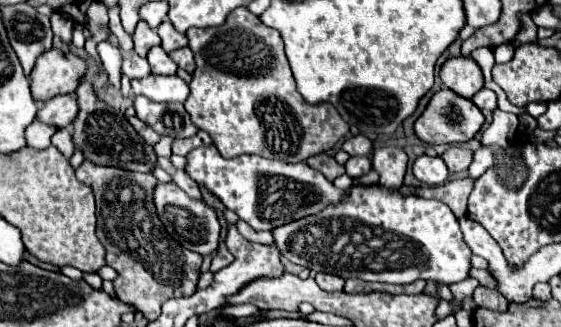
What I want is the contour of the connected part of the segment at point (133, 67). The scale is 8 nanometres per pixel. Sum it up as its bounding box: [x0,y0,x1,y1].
[121,53,151,79]

